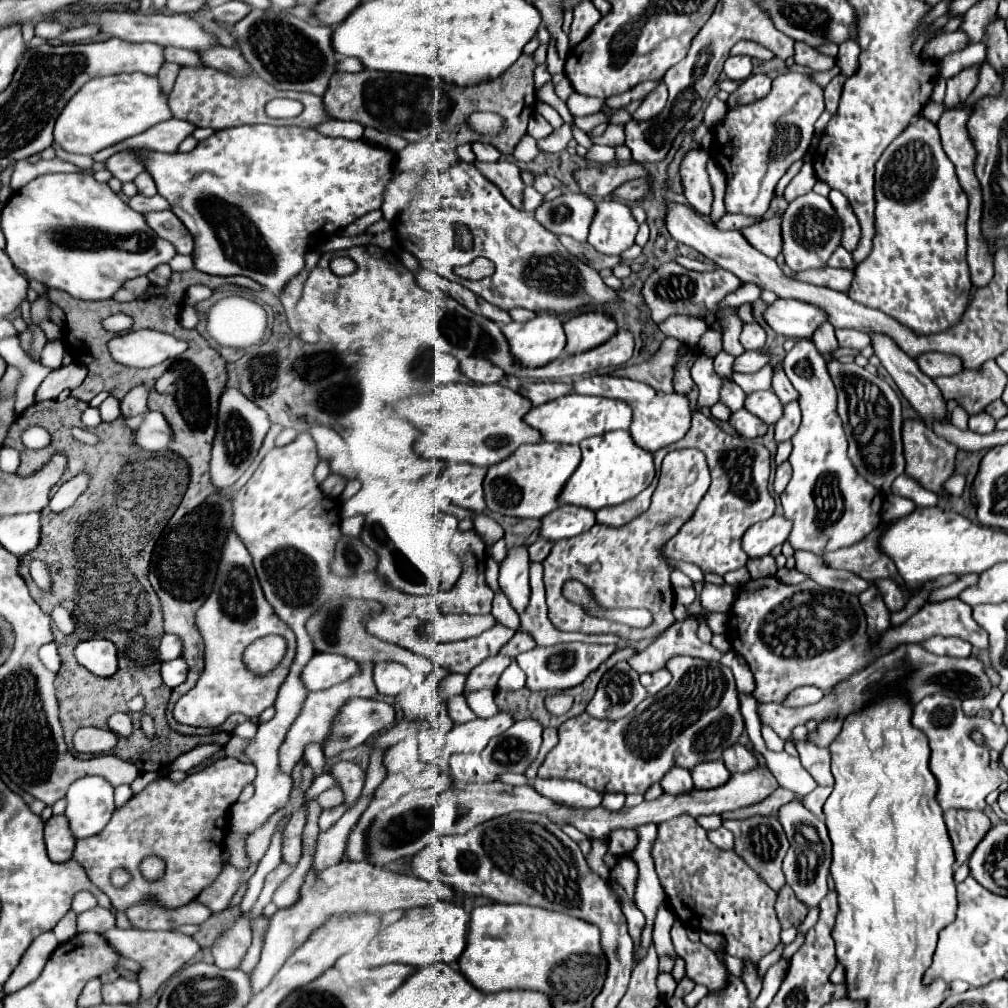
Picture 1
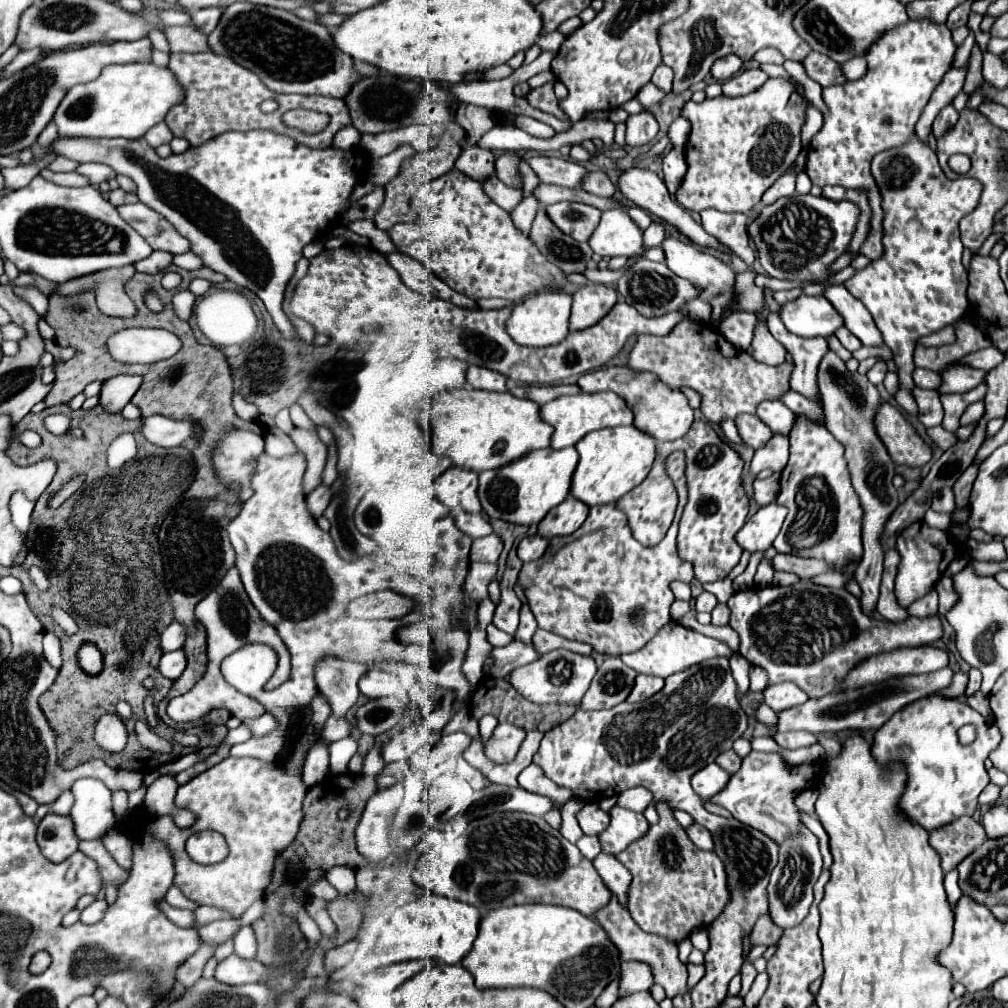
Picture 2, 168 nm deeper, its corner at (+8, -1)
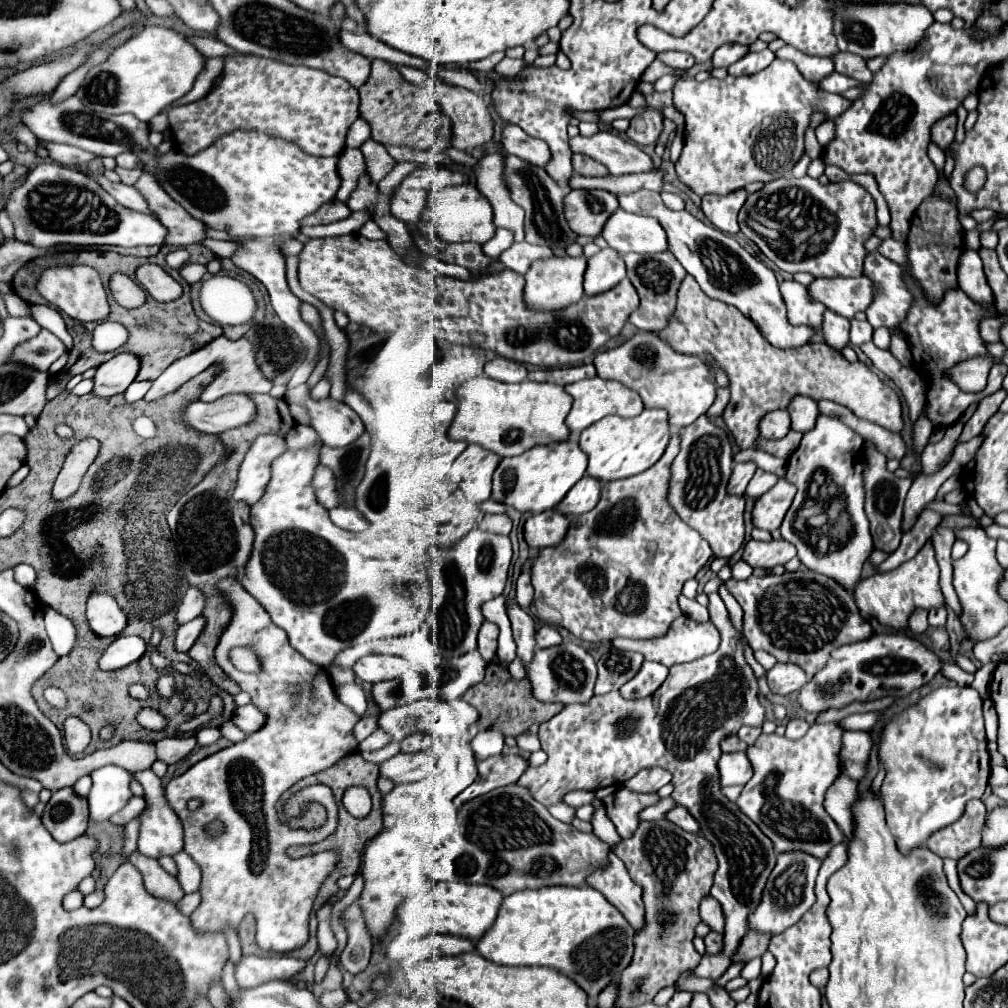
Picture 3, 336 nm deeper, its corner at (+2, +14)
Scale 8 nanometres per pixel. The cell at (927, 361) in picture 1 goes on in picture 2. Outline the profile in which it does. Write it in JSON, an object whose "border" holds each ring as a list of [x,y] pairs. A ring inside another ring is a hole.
{"border":[[[991,345],[991,347],[987,347],[987,349],[981,349],[981,351],[975,351],[975,353],[967,355],[965,359],[961,359],[961,363],[969,365],[969,367],[975,367],[975,369],[991,371],[991,369],[997,367],[1003,359],[1005,359],[1005,353],[999,351],[995,345]]]}

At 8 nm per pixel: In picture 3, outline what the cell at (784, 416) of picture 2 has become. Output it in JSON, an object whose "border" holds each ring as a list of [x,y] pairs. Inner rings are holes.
{"border":[[[793,396],[787,412],[791,416],[791,430],[795,432],[807,432],[815,426],[815,418],[819,416],[817,402],[807,396]]]}

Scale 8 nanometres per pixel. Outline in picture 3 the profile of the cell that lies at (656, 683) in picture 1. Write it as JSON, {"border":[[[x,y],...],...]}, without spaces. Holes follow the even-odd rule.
{"border":[[[643,662],[643,668],[619,690],[623,698],[643,698],[653,694],[667,678],[669,668],[657,662]]]}

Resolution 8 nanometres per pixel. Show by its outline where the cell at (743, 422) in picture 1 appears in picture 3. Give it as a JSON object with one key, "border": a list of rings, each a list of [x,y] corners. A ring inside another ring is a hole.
{"border":[[[785,410],[765,414],[759,422],[759,432],[765,438],[783,438],[789,432],[789,414]]]}

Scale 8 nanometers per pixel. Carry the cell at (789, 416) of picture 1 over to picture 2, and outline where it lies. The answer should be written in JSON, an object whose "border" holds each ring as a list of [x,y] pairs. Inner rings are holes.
{"border":[[[773,435],[773,439],[765,447],[755,451],[749,473],[753,477],[757,477],[757,473],[763,469],[771,469],[775,473],[781,473],[787,459],[789,459],[789,439],[781,437],[781,435]]]}

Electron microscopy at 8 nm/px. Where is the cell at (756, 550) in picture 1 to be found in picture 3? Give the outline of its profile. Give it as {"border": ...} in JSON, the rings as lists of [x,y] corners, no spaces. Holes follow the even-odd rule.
{"border":[[[779,480],[769,492],[765,492],[761,498],[757,498],[751,518],[753,518],[753,526],[773,532],[781,526],[785,512],[789,510],[793,498],[795,498],[797,488],[793,484],[789,484],[787,480]]]}

